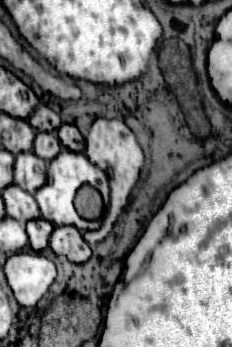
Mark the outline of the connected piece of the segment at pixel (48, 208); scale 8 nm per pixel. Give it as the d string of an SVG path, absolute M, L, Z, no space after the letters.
M64 148L52 162L50 162L50 168L48 168L48 180L46 184L36 192L36 202L40 206L40 214L44 220L48 220L50 224L54 226L64 226L64 224L70 224L70 226L76 226L80 232L84 230L96 230L100 226L100 220L94 220L94 222L88 222L84 218L78 216L72 200L74 200L74 194L80 186L84 184L92 184L94 188L98 188L100 192L108 192L108 178L106 174L94 166L84 152L70 152L68 148Z

